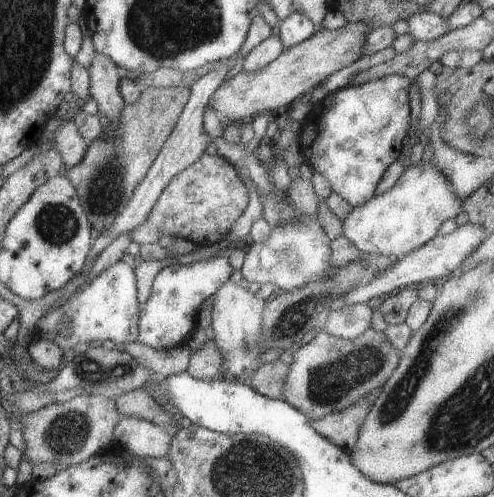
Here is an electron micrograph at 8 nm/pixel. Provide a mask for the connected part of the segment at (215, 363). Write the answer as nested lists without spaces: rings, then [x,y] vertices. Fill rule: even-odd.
[[[207,339],[198,350],[190,353],[186,371],[191,378],[199,380],[221,379],[221,356],[213,339]]]

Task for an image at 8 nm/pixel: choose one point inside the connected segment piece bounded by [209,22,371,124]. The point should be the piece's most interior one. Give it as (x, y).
(298, 69)

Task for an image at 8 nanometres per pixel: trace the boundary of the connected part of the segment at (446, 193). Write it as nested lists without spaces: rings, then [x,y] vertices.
[[[416,162],[405,167],[403,173],[396,182],[383,194],[372,196],[361,206],[355,206],[351,212],[341,220],[341,234],[353,244],[358,252],[363,254],[385,254],[391,258],[399,258],[407,253],[423,246],[428,240],[431,240],[439,229],[439,226],[448,218],[455,218],[463,210],[463,200],[457,200],[455,194],[449,188],[447,178],[433,166],[433,162]]]

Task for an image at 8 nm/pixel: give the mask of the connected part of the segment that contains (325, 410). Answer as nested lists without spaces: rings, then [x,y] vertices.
[[[369,327],[357,338],[331,336],[324,330],[292,354],[283,382],[283,401],[300,410],[308,420],[349,408],[361,396],[379,389],[399,362],[400,352],[389,344],[384,332]]]

